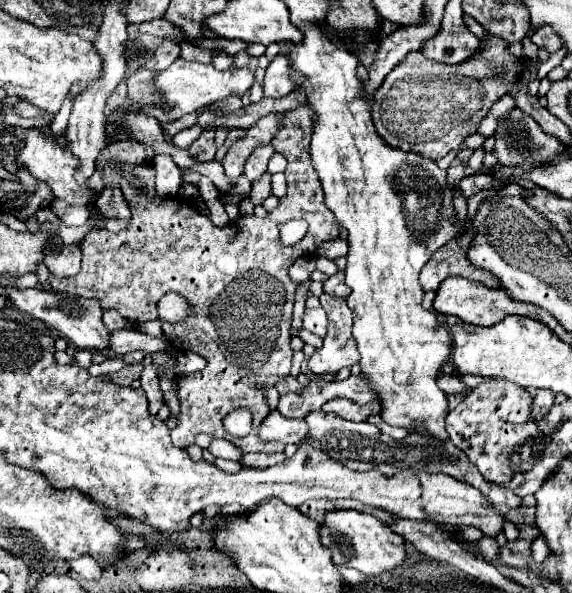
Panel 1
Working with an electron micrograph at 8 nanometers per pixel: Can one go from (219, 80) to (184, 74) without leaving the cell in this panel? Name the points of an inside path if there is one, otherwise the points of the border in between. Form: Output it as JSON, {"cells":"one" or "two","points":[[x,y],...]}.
{"cells":"one","points":[[202,82]]}

